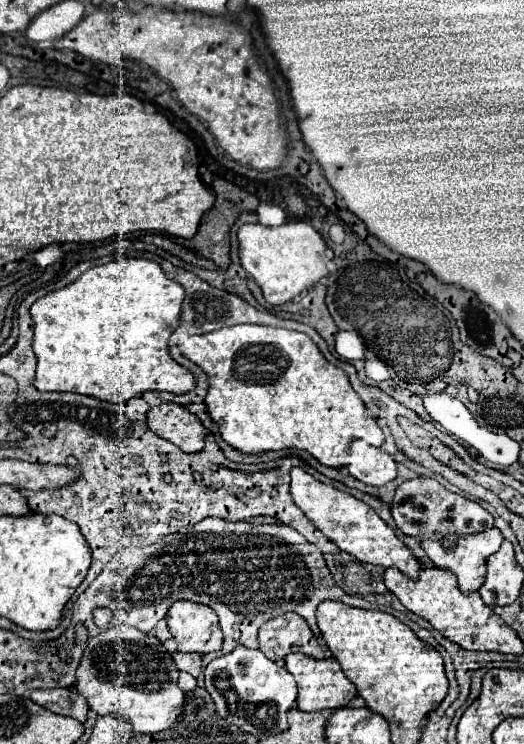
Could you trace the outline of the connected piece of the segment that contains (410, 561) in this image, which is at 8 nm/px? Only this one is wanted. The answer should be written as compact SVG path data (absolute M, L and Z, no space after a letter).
M294 467L290 471L290 495L292 501L298 505L298 509L334 543L338 545L340 551L346 551L354 555L356 559L380 567L398 567L404 575L408 577L418 577L420 563L412 555L412 551L396 537L394 529L390 529L378 515L376 511L366 505L364 501L332 487L310 473L306 473L300 467Z

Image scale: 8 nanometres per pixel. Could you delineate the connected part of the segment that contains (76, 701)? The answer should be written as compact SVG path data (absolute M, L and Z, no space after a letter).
M56 687L56 689L40 689L40 691L34 689L30 693L30 699L50 709L56 715L74 717L80 723L84 723L88 717L88 703L74 687L64 687L64 689Z

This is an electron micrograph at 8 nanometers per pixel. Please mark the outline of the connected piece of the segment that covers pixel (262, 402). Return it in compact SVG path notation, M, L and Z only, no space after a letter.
M232 325L206 335L184 335L178 341L180 353L204 369L208 375L206 411L218 423L222 439L242 453L262 453L278 449L304 449L328 467L346 467L350 463L352 441L366 441L380 447L384 433L376 419L366 417L366 407L352 389L348 375L326 361L316 343L298 331L264 327L264 325Z

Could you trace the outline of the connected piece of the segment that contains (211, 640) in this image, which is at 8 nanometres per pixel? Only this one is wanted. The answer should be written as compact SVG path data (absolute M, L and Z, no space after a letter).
M176 601L168 615L168 629L182 653L212 653L222 647L222 631L216 613L202 603Z

